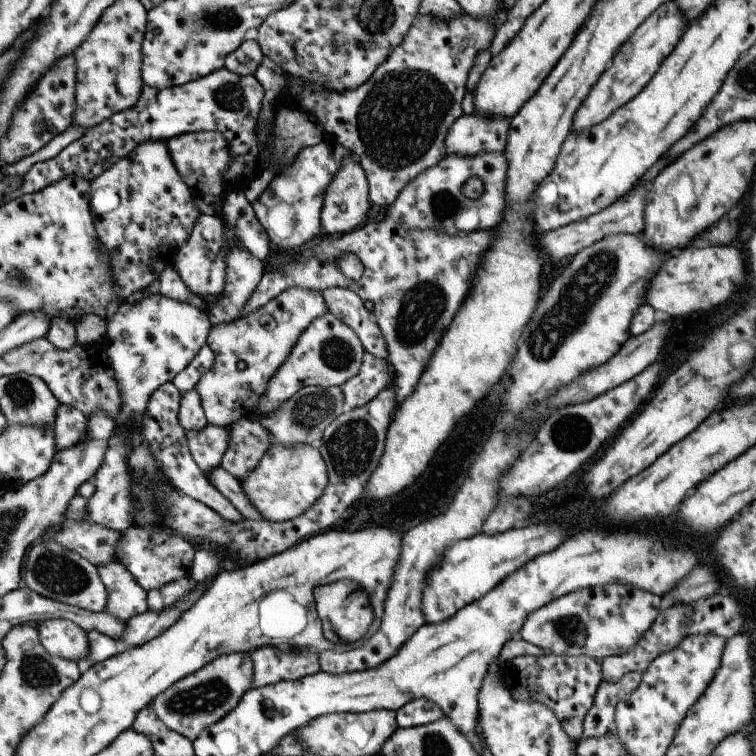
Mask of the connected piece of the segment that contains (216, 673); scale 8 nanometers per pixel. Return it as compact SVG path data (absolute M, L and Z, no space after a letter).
M229 652L215 657L203 668L180 678L158 694L149 704L155 716L173 732L195 740L205 728L215 724L230 710L233 710L241 696L251 689L253 664L247 652Z

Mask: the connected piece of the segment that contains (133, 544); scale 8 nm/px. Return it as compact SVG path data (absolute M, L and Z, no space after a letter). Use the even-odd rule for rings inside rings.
M132 524L121 532L119 542L115 544L115 561L122 564L135 579L135 582L147 592L157 590L169 582L189 577L194 556L193 546L179 536L173 535L167 528L157 526L151 532Z

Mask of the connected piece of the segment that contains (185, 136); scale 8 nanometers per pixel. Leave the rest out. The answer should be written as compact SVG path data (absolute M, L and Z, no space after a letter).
M196 131L183 133L166 140L169 158L177 170L181 180L188 186L192 194L209 194L222 197L224 193L223 174L229 164L229 145L224 136L213 131Z

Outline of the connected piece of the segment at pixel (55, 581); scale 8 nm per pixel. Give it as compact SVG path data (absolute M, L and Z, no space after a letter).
M39 540L33 543L22 558L21 574L22 585L45 598L95 613L105 608L107 596L95 566L57 542Z

